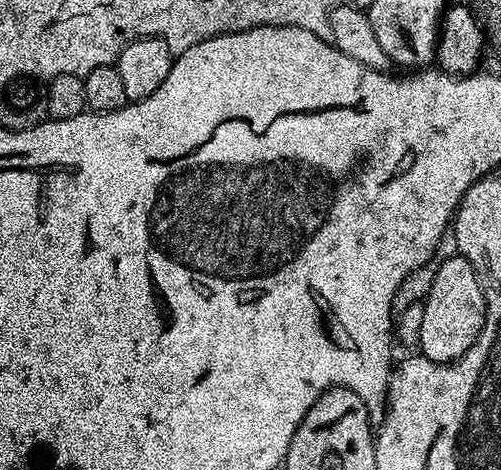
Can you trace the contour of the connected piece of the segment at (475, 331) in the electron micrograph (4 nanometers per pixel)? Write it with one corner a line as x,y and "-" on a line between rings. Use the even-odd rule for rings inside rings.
458,253
447,255
443,264
435,267
432,287
422,301
421,333
418,350
423,358
434,363
454,363
477,340
485,325
485,297
475,276
473,265

